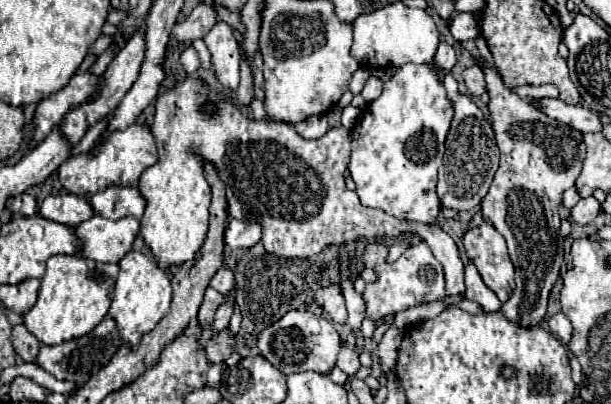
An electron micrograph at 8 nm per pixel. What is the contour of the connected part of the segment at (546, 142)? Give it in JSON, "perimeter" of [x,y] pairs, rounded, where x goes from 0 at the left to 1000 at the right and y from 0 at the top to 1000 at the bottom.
{"perimeter":[[[791,149],[791,178],[797,188],[797,228],[804,238],[800,277],[807,292],[807,322],[813,361],[820,371],[820,406],[810,426],[807,455],[787,500],[787,520],[797,550],[804,550],[830,594],[833,634],[843,658],[846,713],[823,752],[820,772],[833,797],[853,812],[882,807],[895,777],[899,723],[915,688],[921,653],[921,589],[915,579],[915,495],[928,465],[935,465],[951,426],[954,406],[954,332],[928,317],[889,287],[869,252],[849,243],[827,218],[820,188]]]}

